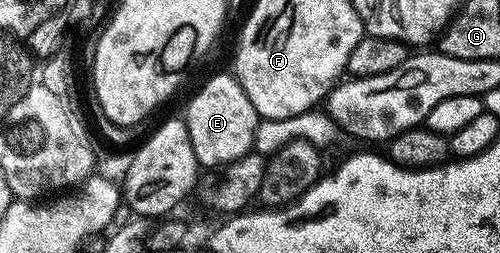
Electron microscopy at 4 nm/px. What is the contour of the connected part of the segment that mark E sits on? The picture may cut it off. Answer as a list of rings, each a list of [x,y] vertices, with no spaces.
[[[217,73],[210,81],[203,82],[201,90],[190,99],[183,112],[185,126],[191,135],[191,147],[195,147],[195,159],[201,167],[229,165],[254,152],[253,140],[259,122],[257,112],[236,76],[226,73]]]

